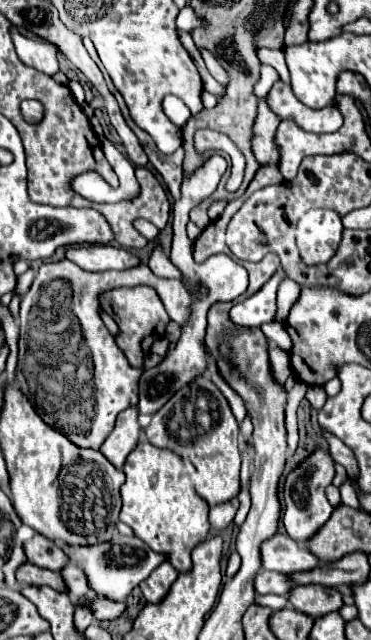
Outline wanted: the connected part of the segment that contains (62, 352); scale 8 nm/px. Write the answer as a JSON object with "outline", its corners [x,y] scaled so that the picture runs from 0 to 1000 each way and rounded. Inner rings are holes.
{"outline":[[[186,405],[154,411],[116,411],[94,430],[84,455],[57,470],[57,527],[51,527],[51,567],[46,567],[46,598],[73,617],[73,623],[100,639],[105,652],[137,664],[143,670],[164,670],[164,677],[218,702],[267,702],[283,683],[299,677],[310,664],[310,652],[342,639],[369,633],[369,595],[380,589],[380,577],[358,577],[332,548],[315,545],[305,523],[278,508],[267,495],[267,458],[305,448],[364,448],[402,445],[434,464],[456,495],[499,511],[515,486],[515,464],[499,445],[477,436],[434,436],[396,414],[369,414],[342,423],[278,423],[278,427],[235,427],[213,420]]]}

